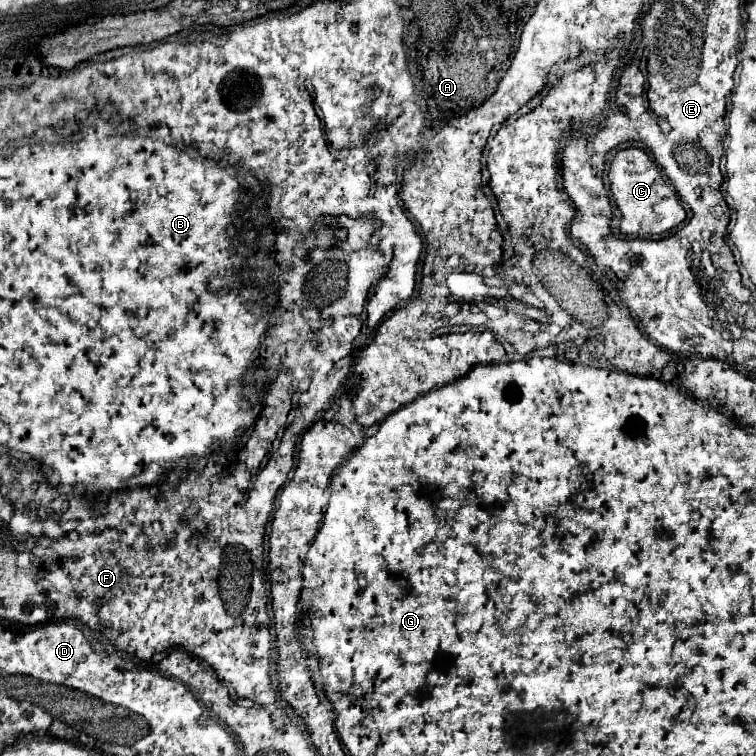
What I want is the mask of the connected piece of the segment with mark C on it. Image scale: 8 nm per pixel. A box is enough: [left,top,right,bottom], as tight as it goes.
[610,148,686,236]

